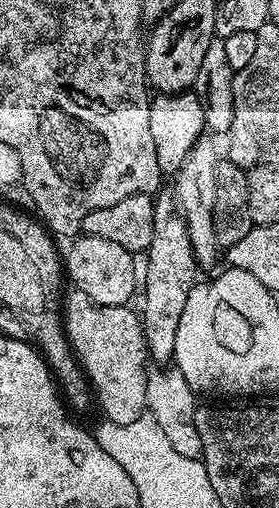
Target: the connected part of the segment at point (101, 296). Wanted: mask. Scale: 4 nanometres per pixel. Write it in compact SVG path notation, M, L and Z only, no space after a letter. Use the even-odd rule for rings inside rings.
M79 234L71 243L74 244L64 251L64 271L69 282L70 279L74 282L73 290L84 293L101 307L125 307L131 302L130 298L135 298L135 252L124 249L124 245L91 235Z

